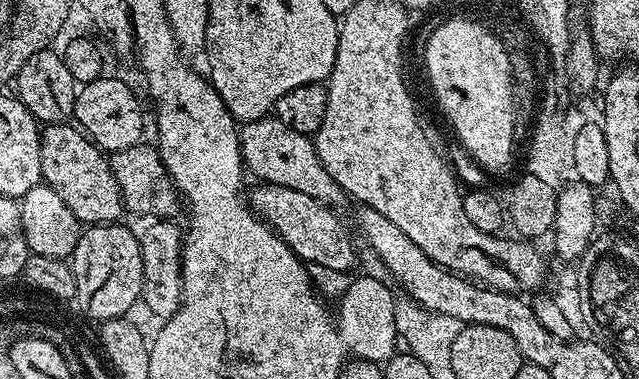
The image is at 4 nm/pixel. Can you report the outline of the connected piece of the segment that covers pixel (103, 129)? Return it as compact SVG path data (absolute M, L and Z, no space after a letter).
M101 76L76 92L74 120L100 149L108 154L119 153L144 140L143 109L135 97L138 97L136 90L130 89L126 80Z

